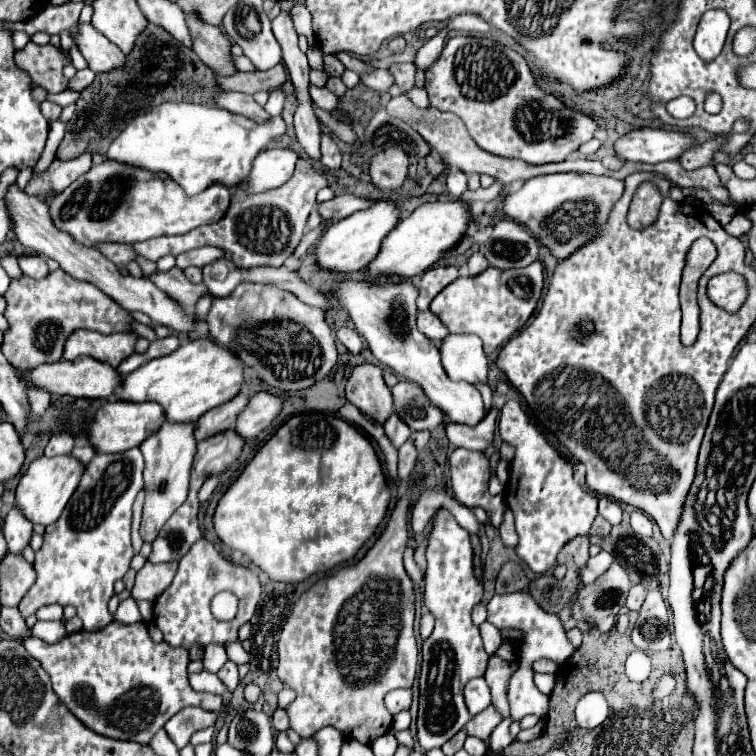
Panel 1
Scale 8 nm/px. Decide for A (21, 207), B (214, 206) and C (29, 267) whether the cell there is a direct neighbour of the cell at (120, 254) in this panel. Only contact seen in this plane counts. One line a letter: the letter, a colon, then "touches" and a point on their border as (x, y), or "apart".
A: touches (106, 256)
B: touches (113, 242)
C: apart

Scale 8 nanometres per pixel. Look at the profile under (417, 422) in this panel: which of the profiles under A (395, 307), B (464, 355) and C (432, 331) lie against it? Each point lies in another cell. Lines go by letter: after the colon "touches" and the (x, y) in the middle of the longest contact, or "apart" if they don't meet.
A: touches (426, 395)
B: apart
C: apart

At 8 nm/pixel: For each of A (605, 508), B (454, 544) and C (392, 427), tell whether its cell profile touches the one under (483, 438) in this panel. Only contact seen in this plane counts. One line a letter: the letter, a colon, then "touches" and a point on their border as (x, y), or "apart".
A: apart
B: apart
C: apart

